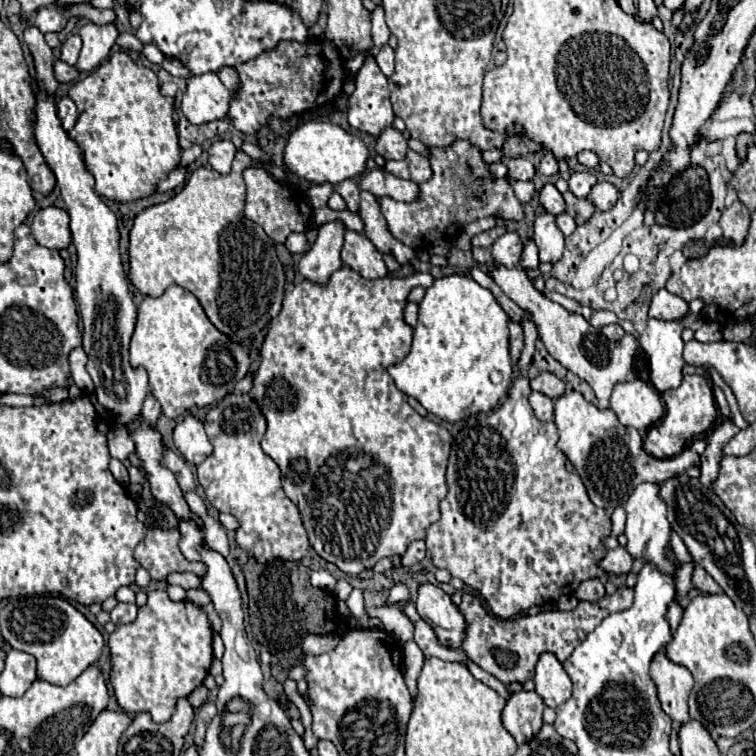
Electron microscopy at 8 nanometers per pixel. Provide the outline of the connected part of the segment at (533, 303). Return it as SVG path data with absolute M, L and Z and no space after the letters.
M493 266L487 272L493 282L519 306L529 314L529 320L537 326L539 338L545 344L547 352L559 362L563 364L569 372L577 374L579 378L583 378L593 390L595 396L599 400L599 408L607 408L609 406L609 396L611 390L617 382L627 380L627 374L633 368L633 356L637 350L637 338L631 334L625 334L617 346L609 346L609 340L597 332L581 314L573 314L567 312L563 306L551 302L549 298L545 298L531 282L531 278L525 274L523 268L505 268L505 266Z

